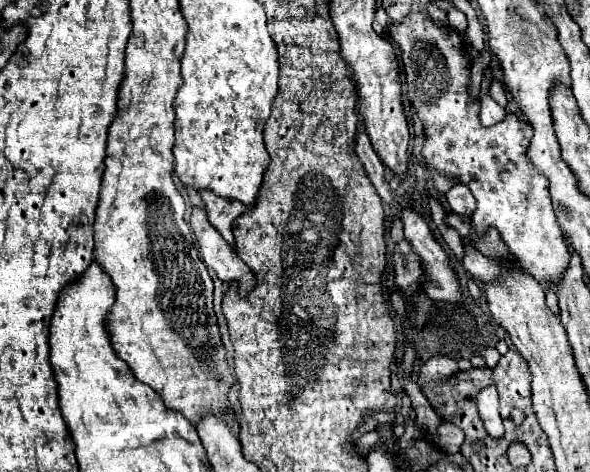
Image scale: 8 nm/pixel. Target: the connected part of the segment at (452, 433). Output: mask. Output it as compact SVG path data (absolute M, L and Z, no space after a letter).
M443 421L439 425L437 433L439 433L439 445L445 453L459 453L461 445L463 445L463 431L457 425Z

